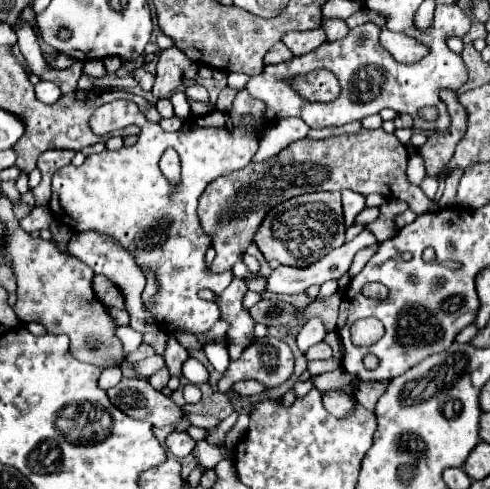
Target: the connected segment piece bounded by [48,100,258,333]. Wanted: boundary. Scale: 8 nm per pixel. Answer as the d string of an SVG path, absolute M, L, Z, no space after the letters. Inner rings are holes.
M114 100L98 107L89 121L91 130L100 136L131 124L140 127L138 143L134 147L90 155L82 167L66 165L56 171L48 207L62 225L68 223L74 231L94 229L112 235L136 255L140 267L148 265L158 273L160 289L154 297L156 305L148 311L162 327L176 323L192 333L204 333L220 319L220 309L216 303L200 299L198 291L210 289L222 293L234 279L234 273L229 270L212 275L206 271L204 253L211 247L212 237L198 221L196 203L204 187L218 175L230 175L244 169L258 151L258 141L246 133L248 121L242 127L236 127L232 119L220 111L194 117L186 121L182 129L168 133L158 123L148 121L138 106L129 100ZM166 147L180 151L182 159L182 183L176 193L172 193L170 183L158 167ZM148 231L158 231L162 235L148 235Z

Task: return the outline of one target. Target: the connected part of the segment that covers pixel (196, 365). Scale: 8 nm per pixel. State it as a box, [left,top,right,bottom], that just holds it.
[184,359,208,385]

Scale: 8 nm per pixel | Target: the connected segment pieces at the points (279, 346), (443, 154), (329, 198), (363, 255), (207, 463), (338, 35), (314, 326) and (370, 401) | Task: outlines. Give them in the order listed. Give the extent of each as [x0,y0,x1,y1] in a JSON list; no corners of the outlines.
[[218,337,294,391],[418,89,468,177],[254,193,344,267],[348,245,378,277],[193,440,226,469],[321,19,349,42],[296,317,326,351],[356,383,386,411]]

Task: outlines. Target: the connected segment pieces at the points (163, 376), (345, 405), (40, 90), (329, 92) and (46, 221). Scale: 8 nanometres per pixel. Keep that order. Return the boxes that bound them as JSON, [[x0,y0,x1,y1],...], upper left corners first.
[[148,367,170,389],[324,389,352,417],[36,81,60,103],[290,69,340,101],[20,207,52,233]]

